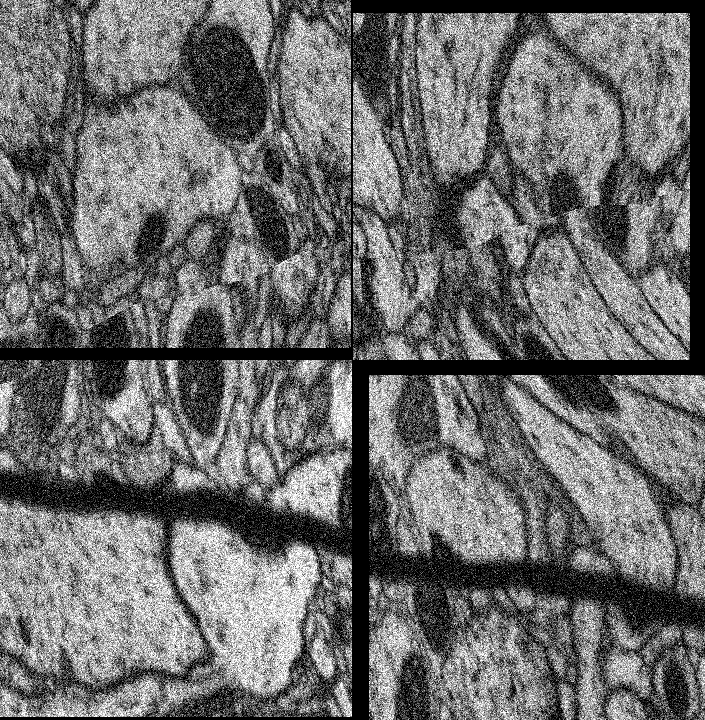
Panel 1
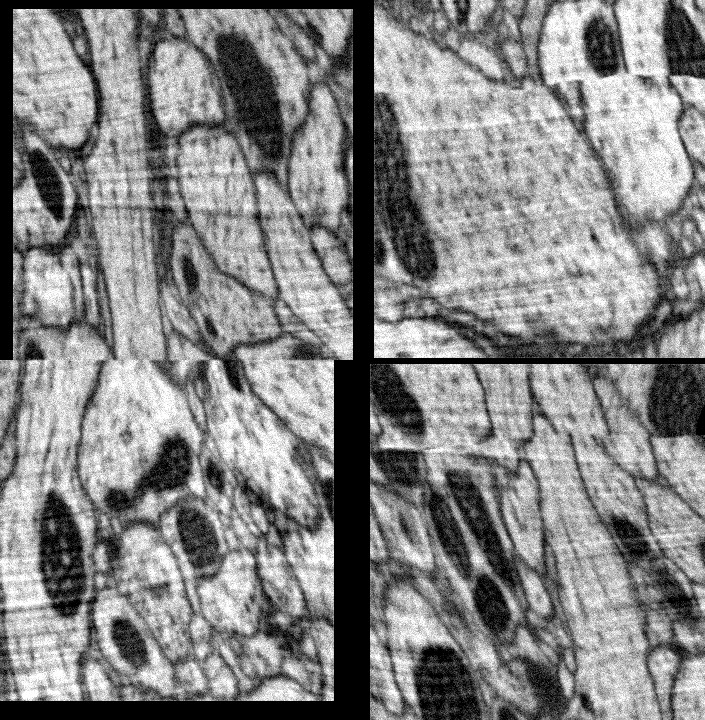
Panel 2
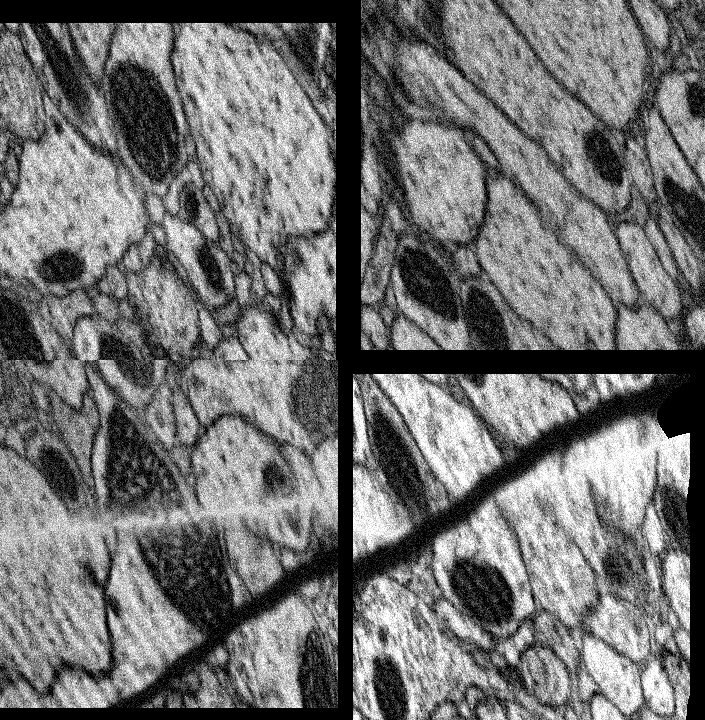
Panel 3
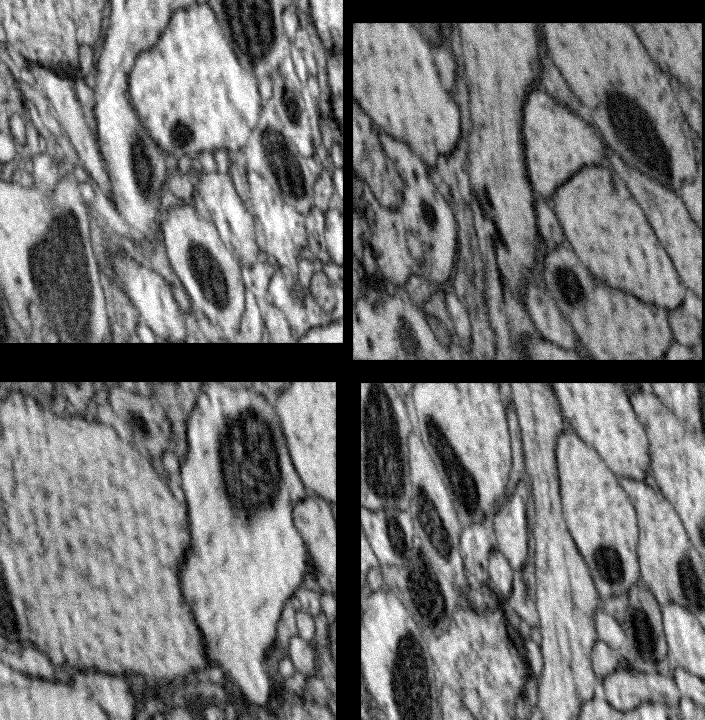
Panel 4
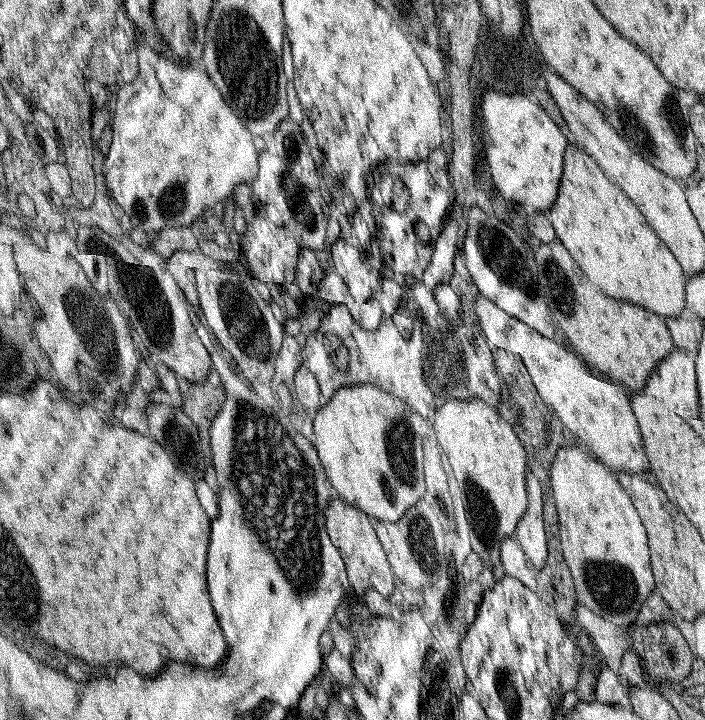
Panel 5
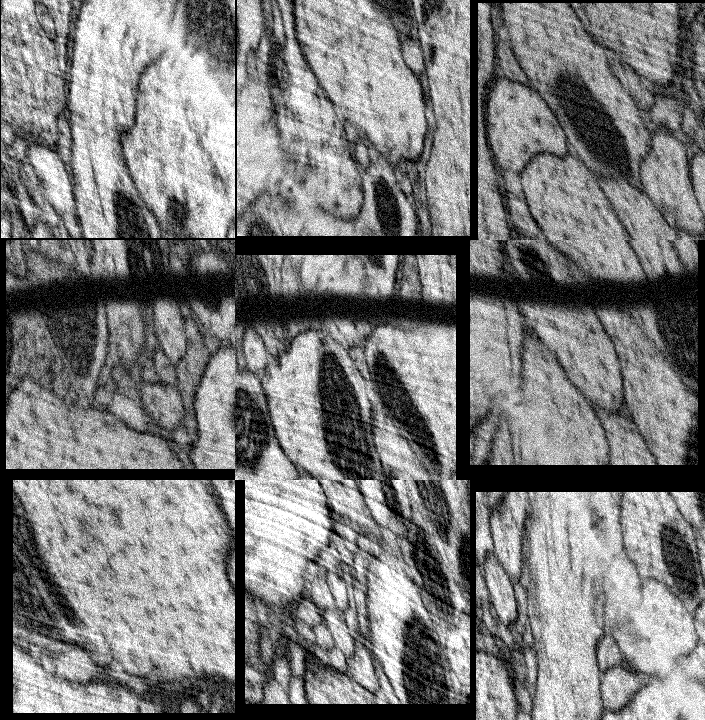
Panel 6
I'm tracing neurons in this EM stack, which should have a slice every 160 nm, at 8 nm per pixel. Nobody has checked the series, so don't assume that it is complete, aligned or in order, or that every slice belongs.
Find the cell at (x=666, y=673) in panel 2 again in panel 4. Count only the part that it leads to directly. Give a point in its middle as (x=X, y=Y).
(x=624, y=691)

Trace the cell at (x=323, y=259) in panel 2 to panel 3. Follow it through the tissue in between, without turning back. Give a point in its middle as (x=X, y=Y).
(x=646, y=344)

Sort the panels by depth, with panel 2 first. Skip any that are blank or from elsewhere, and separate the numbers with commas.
2, 6, 4, 1, 5, 3

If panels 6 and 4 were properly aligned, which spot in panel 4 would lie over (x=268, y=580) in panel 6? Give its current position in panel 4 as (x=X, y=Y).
(x=232, y=604)

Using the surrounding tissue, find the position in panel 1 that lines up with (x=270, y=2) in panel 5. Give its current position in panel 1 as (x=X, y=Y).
(x=262, y=39)

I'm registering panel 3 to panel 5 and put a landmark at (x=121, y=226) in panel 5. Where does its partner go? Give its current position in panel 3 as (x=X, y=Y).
(x=18, y=269)

